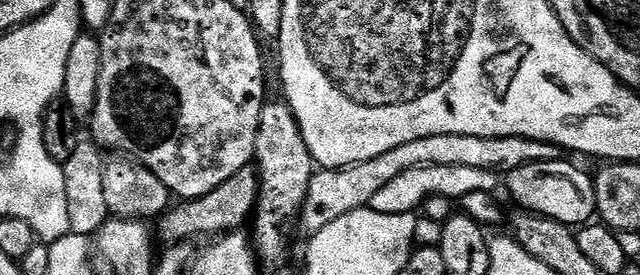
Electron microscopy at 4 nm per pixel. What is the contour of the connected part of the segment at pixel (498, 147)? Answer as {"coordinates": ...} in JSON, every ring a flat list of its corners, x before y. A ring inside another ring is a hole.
{"coordinates":[[428,135,424,139,412,139,412,143,392,147,392,151,384,151,384,155,376,155,376,159,368,159,364,163,345,165,339,169,319,168,310,181,310,190,306,192,300,222,307,229,307,234,316,234,328,227,328,223,340,219,340,215,367,208,372,195,376,195,380,187,384,187,397,176,404,175,404,171,416,167,476,167,480,171,505,175,516,171,516,167,524,167,537,161,556,161,559,157,557,145,527,137]]}

